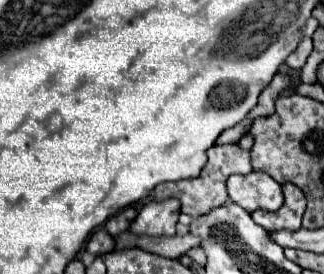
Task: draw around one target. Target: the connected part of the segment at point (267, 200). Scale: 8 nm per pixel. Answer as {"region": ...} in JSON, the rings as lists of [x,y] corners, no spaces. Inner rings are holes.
{"region":[[[263,172],[231,176],[227,180],[227,190],[229,200],[245,208],[249,214],[255,210],[277,210],[283,204],[281,184],[277,184],[271,176],[265,176]]]}

